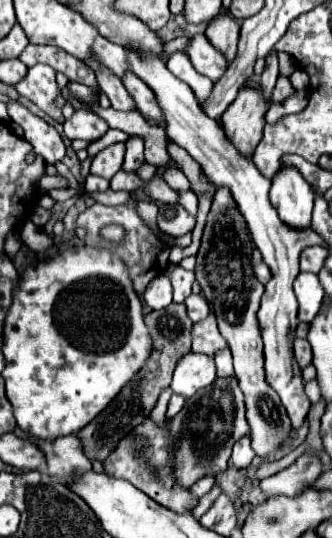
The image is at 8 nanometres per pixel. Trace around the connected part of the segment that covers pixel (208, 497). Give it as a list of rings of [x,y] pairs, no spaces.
[[[214,485],[211,491],[199,500],[198,505],[192,511],[193,516],[199,520],[221,493],[221,488],[218,485]]]

